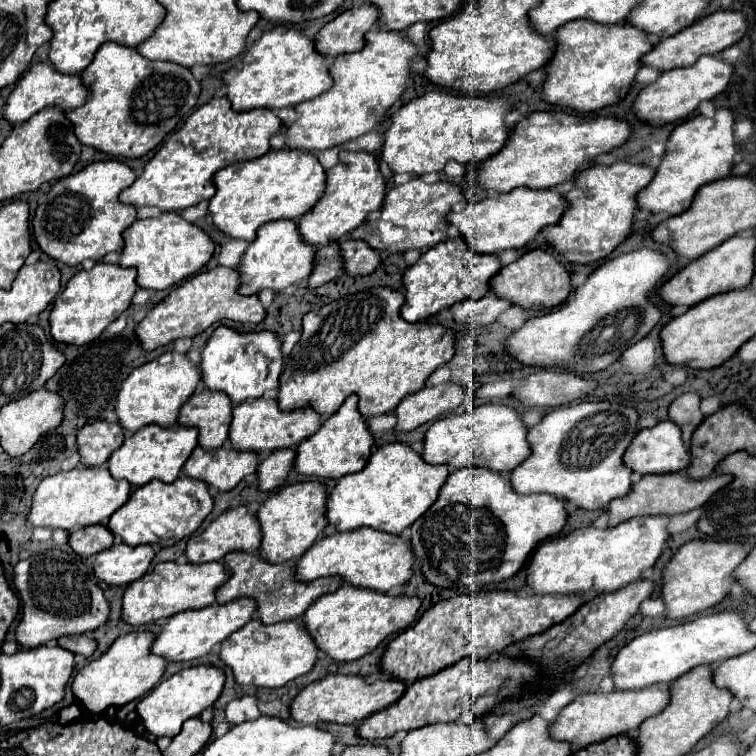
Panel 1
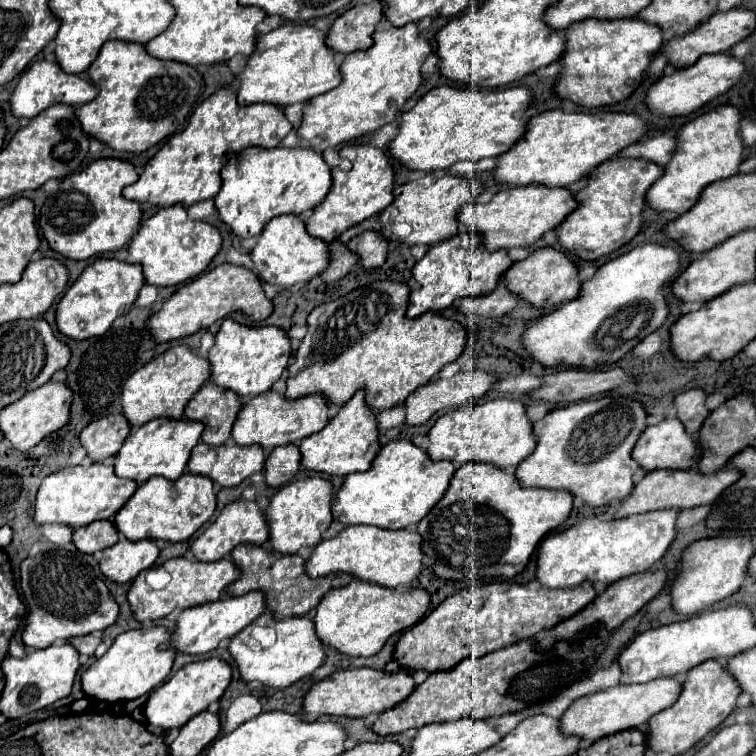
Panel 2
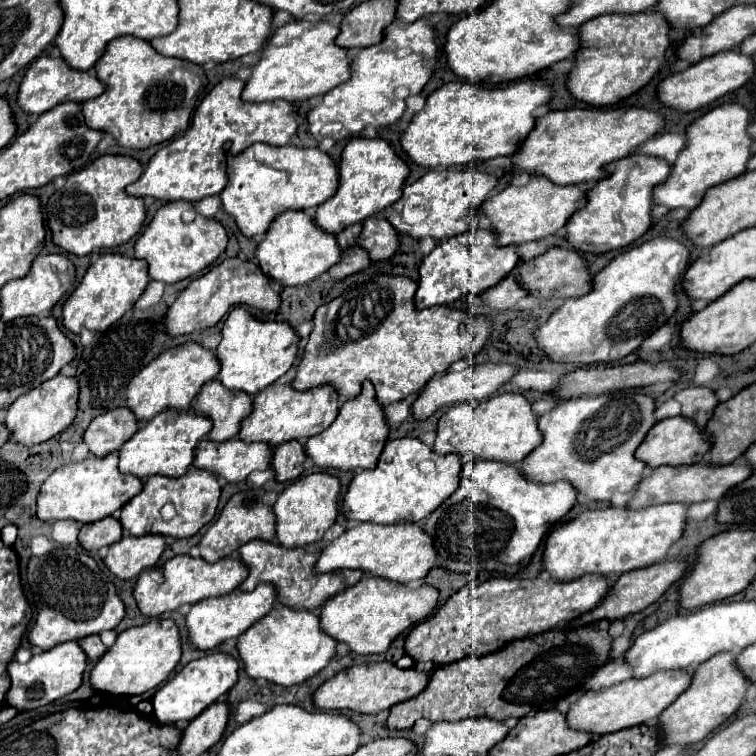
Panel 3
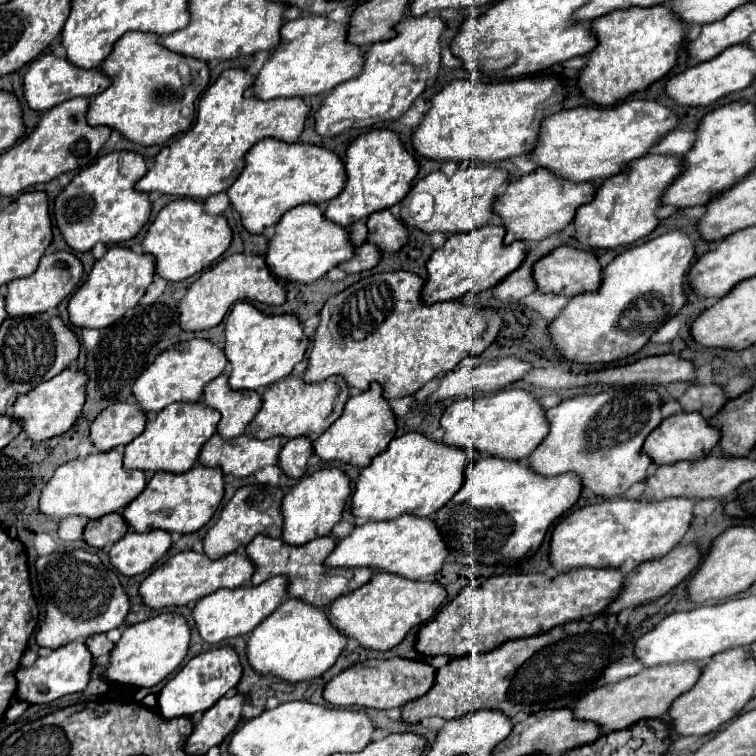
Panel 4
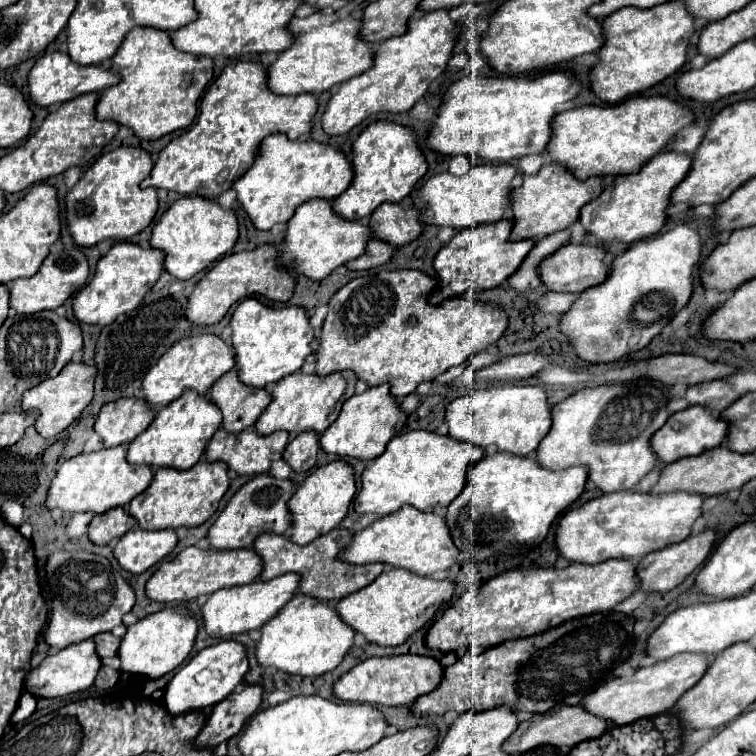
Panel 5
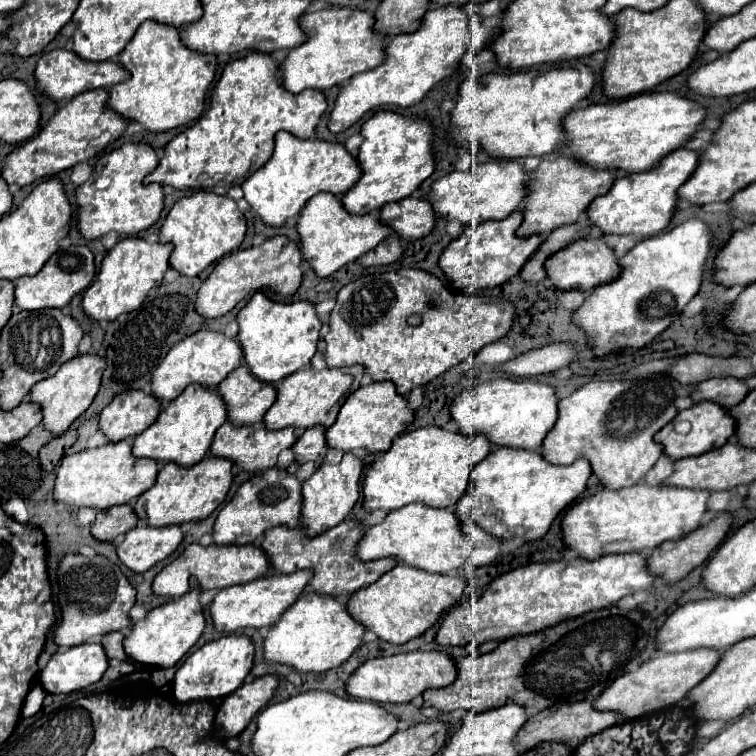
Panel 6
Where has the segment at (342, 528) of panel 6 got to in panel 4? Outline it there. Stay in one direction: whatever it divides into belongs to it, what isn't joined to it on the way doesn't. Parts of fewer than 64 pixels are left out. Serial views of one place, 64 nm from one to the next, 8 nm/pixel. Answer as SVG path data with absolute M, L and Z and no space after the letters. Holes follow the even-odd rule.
M256 536L248 546L246 546L246 556L254 564L254 576L252 576L252 586L272 578L272 576L286 576L288 578L288 598L298 598L306 604L312 604L316 608L326 608L332 600L338 596L344 596L362 584L366 584L374 570L372 568L326 568L324 558L328 556L330 548L336 546L336 538L324 536L316 538L312 542L306 542L304 546L290 546L282 542L280 538L268 538L268 536Z

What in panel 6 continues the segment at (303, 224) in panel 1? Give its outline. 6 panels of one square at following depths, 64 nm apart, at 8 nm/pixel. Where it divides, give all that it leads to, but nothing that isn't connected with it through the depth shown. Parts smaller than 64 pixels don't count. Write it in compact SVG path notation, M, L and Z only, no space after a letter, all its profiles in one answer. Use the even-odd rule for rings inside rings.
M376 112L370 120L362 124L362 144L358 154L358 164L362 168L360 180L342 196L342 206L350 214L370 214L378 212L382 204L398 202L402 198L408 198L432 172L434 172L434 158L432 158L432 128L426 120L408 118L396 112Z

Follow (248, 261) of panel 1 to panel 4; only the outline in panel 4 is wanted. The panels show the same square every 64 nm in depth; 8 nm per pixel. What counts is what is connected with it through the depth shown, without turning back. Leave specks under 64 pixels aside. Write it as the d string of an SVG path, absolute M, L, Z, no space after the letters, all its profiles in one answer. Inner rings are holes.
M302 204L286 212L280 222L274 226L274 236L268 240L268 250L264 252L264 260L268 270L280 278L290 282L314 282L322 278L336 264L346 262L354 254L354 246L348 240L346 228L338 228L338 224L330 224L322 216L322 208L316 204Z

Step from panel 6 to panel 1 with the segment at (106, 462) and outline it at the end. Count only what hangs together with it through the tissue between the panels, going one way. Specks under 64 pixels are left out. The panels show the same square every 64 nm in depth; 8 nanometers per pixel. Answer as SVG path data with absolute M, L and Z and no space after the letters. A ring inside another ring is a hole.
M78 466L74 470L48 476L38 484L26 520L30 526L60 528L66 532L74 532L108 520L120 506L126 504L128 496L130 496L130 484L126 484L126 480L114 480L106 472L106 466L96 468Z

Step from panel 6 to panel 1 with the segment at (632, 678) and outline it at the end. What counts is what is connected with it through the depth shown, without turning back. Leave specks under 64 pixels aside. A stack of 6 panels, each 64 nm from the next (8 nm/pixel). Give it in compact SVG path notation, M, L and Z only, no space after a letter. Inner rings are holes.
M650 686L634 692L608 692L608 694L582 694L574 698L556 720L550 724L550 738L568 742L572 748L584 748L612 736L632 734L646 718L656 716L668 704L668 686Z

